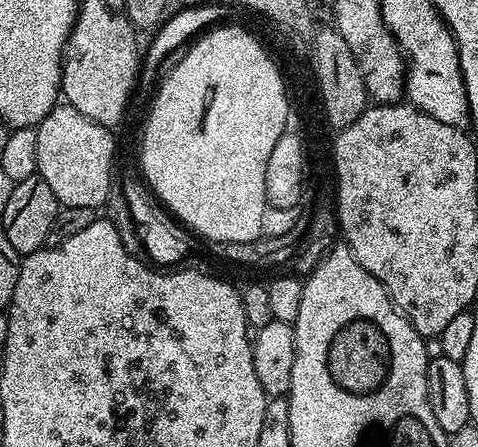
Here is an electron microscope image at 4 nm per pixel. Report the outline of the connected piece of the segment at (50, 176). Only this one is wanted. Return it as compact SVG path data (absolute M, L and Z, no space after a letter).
M59 104L54 107L44 120L39 122L36 136L36 156L38 157L38 174L52 188L52 192L58 198L63 207L88 206L102 208L106 205L106 199L110 196L110 184L114 174L114 138L107 127L101 126L95 120L84 116L76 108Z

